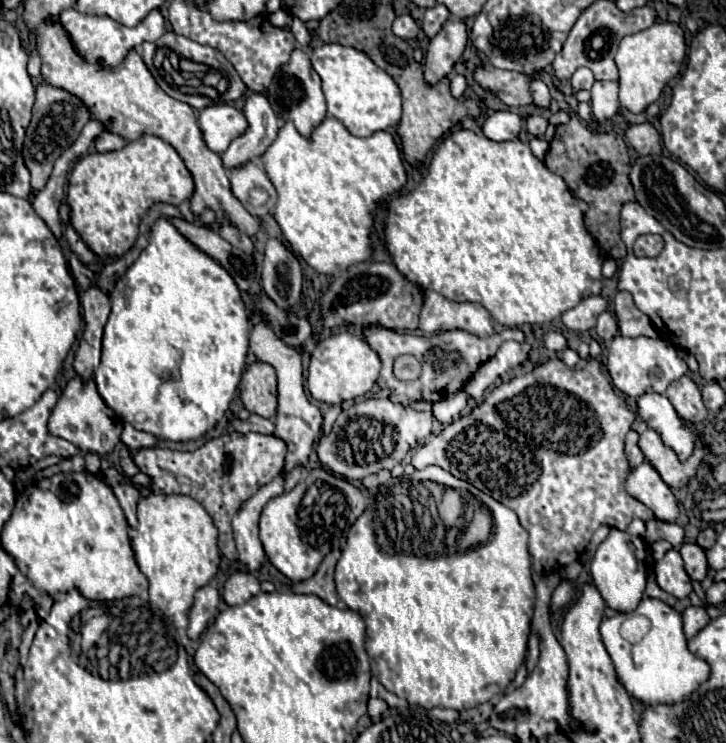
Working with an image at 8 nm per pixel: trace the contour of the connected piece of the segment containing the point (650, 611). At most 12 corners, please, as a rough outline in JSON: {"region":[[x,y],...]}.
{"region":[[642,598],[652,622],[638,644],[604,618],[602,642],[618,682],[644,706],[674,706],[710,678],[690,654],[682,616]]}

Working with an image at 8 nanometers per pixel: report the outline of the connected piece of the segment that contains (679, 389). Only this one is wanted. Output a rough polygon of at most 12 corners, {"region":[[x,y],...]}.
{"region":[[682,376],[666,390],[676,412],[690,424],[708,420],[700,390]]}

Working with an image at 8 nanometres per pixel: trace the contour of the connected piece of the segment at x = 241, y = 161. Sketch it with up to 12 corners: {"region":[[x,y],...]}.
{"region":[[264,94],[244,106],[248,132],[222,154],[226,170],[258,160],[278,136],[278,118]]}

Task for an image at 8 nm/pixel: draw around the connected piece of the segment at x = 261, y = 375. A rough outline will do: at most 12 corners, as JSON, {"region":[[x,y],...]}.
{"region":[[270,364],[244,370],[244,408],[274,418],[278,408],[276,374]]}

